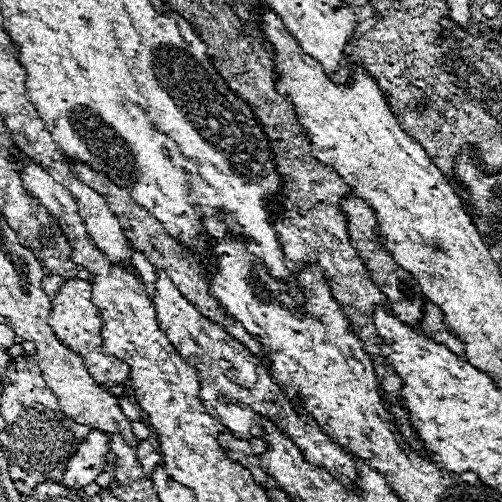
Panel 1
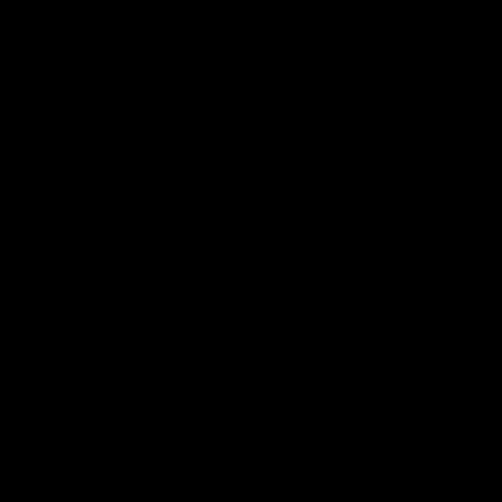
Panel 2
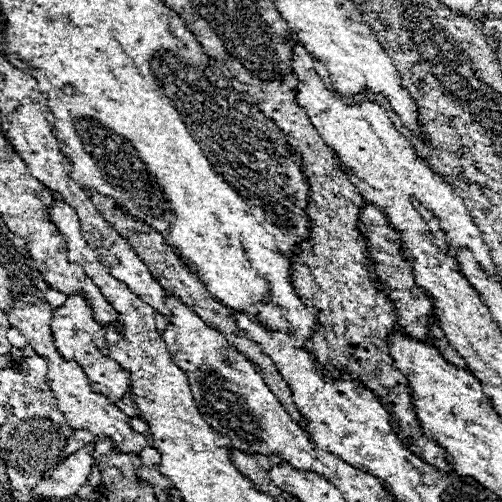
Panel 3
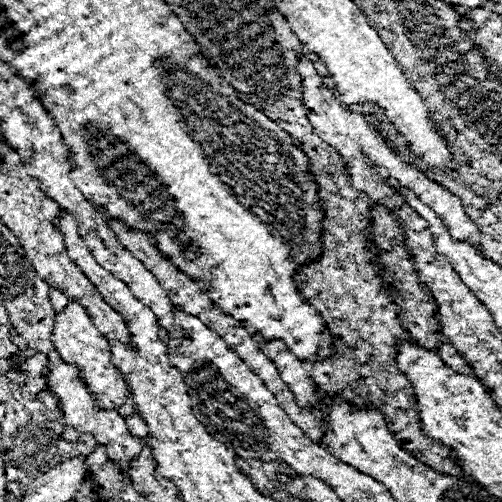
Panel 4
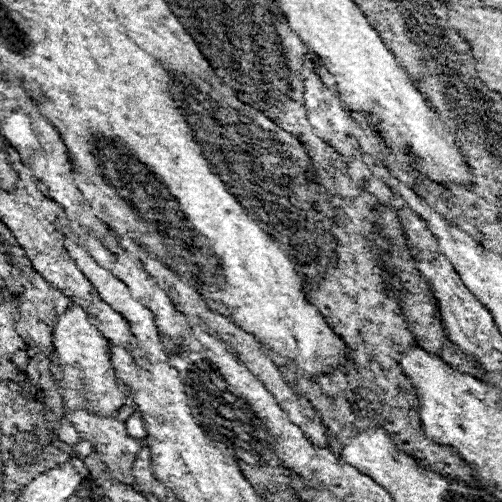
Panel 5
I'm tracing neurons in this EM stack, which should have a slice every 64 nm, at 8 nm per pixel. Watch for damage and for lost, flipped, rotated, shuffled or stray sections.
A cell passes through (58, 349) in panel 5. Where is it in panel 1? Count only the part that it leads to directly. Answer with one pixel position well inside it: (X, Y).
(78, 323)

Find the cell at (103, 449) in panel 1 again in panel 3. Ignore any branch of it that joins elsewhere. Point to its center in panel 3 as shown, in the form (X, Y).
(66, 482)

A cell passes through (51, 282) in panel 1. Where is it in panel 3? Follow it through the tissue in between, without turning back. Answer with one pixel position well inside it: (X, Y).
(56, 298)

